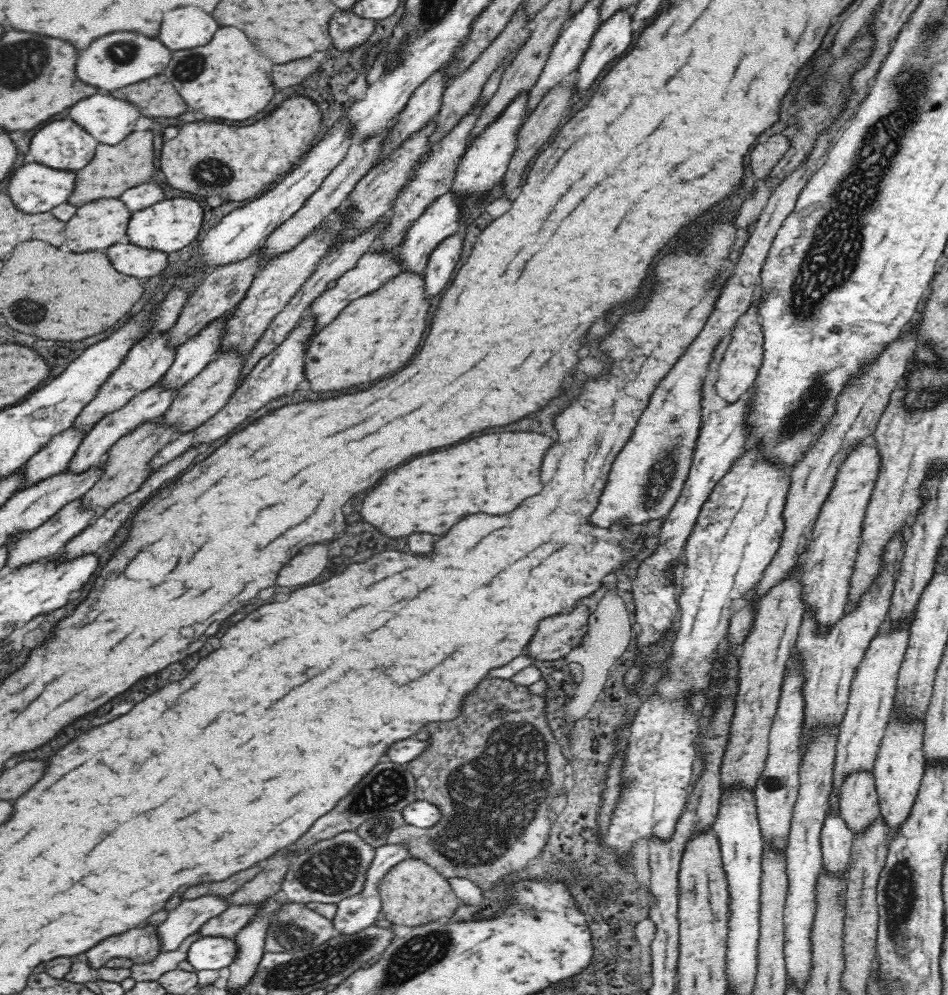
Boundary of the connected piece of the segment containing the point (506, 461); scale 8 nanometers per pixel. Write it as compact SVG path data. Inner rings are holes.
M500 432L500 434L484 434L474 440L462 442L452 446L444 452L434 452L422 458L416 458L388 476L364 498L360 516L364 522L374 526L380 534L388 538L406 538L412 534L438 534L444 536L452 526L464 520L470 514L490 514L502 516L516 508L516 504L528 496L534 496L542 490L540 484L540 466L546 452L552 446L552 438L540 434L526 434L526 432Z

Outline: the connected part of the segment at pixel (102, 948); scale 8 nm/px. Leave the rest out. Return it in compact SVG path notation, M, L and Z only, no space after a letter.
M157 927L134 928L122 936L112 936L90 948L84 956L93 972L104 968L110 959L128 957L137 963L150 962L158 956L160 939L156 933Z

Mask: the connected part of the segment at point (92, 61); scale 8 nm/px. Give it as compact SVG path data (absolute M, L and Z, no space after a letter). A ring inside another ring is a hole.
M118 32L96 40L88 46L88 50L80 52L76 62L76 76L82 84L88 84L104 92L112 92L164 72L168 62L170 52L158 40L150 40L132 32Z

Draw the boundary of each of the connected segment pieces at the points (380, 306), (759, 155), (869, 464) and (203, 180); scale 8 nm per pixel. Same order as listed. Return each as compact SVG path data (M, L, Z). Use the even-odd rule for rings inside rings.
M402 271L398 276L387 280L378 290L352 300L348 306L338 313L338 316L323 326L317 335L312 338L308 352L306 352L306 383L312 390L342 390L360 386L372 380L378 380L392 370L402 368L420 348L426 328L428 328L428 312L430 300L426 297L424 287L424 272Z
M776 134L776 136L770 136L768 140L764 140L762 144L758 144L750 152L750 166L752 166L752 172L758 176L758 179L766 180L772 174L772 168L784 156L784 152L789 147L788 140L780 134ZM776 140L778 140L778 144L774 144Z
M873 436L866 442L860 441L844 458L844 464L838 466L832 488L815 520L807 552L800 556L804 565L804 574L800 576L804 585L802 597L806 606L816 611L818 621L824 625L838 620L848 605L850 580L856 566L858 548L863 542L862 524L881 465L878 443L873 440Z
M294 96L286 100L268 118L248 126L236 128L214 122L188 122L178 136L166 140L160 152L160 172L170 188L194 196L218 196L225 202L256 199L288 174L294 164L314 145L320 130L318 108Z

